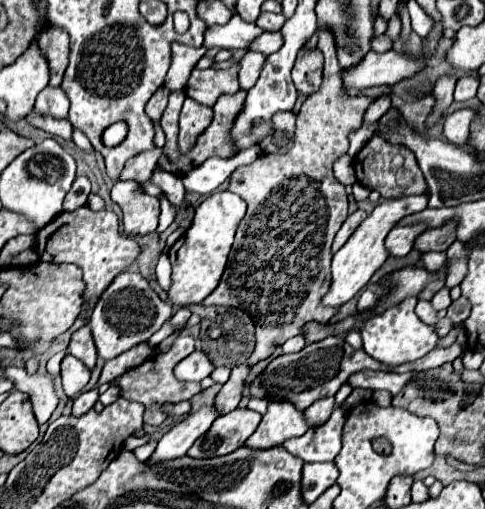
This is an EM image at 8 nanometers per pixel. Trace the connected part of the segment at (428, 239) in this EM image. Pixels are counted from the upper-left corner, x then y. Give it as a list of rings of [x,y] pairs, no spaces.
[[[448,223],[444,227],[430,229],[430,231],[424,231],[422,235],[418,235],[416,241],[414,241],[414,249],[418,249],[420,253],[426,253],[426,251],[446,251],[454,239],[456,239],[454,223]]]

